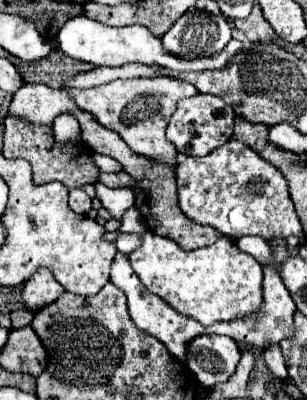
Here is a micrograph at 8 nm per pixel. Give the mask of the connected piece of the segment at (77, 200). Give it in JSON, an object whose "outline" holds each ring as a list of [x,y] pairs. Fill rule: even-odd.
{"outline":[[[70,189],[70,209],[78,215],[86,215],[92,209],[92,201],[82,189]]]}

